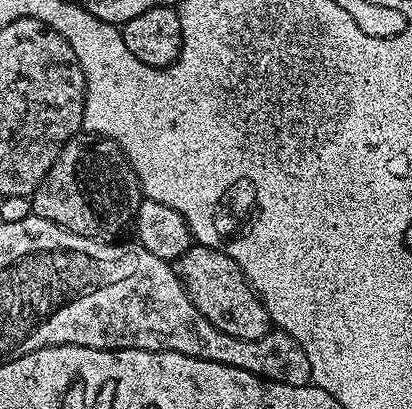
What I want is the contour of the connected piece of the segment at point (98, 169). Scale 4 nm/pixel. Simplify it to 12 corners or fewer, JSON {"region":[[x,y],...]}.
{"region":[[75,136],[33,217],[114,240],[143,197],[115,142]]}

